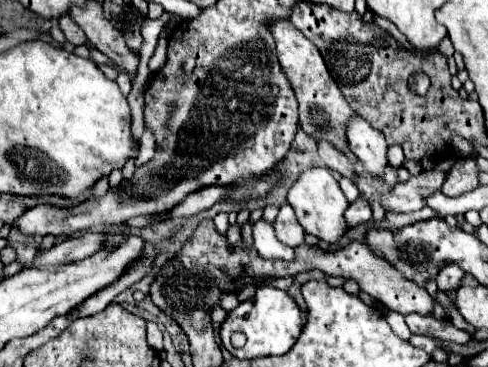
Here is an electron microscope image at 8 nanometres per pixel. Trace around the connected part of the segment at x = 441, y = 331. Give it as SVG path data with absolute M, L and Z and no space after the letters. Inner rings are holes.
M408 315L406 317L406 325L410 327L412 335L428 335L428 337L438 337L438 339L446 339L446 341L454 341L464 345L466 341L470 341L472 337L466 331L456 329L450 321L446 319L436 319L436 317L422 317L422 315Z

